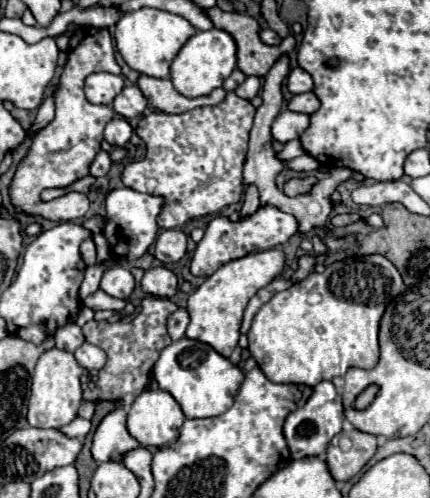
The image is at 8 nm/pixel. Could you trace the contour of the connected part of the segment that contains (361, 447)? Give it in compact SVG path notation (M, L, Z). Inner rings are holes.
M358 429L342 431L327 448L326 463L336 481L352 479L376 453L376 437Z

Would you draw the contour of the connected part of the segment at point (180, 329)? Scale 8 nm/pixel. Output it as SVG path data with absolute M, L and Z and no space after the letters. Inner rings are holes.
M178 309L168 317L168 335L172 337L172 341L178 341L180 337L184 337L188 321L190 321L190 317L188 317L186 309Z

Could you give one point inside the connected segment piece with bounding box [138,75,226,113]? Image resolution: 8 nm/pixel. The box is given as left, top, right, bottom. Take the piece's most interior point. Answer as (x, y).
(160, 92)

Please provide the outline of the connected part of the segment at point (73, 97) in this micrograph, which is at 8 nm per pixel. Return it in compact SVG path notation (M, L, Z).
M78 27L70 37L68 63L64 65L60 77L60 89L56 93L56 115L34 137L26 157L18 163L14 179L8 187L10 203L16 213L24 213L30 217L44 217L48 221L70 221L84 217L89 210L90 201L84 194L42 201L40 193L48 187L68 187L90 173L90 165L96 153L100 151L102 131L106 123L114 117L114 111L108 105L92 105L84 97L84 79L90 73L98 73L98 71L120 73L120 65L116 63L116 55L114 55L112 37L108 29Z

